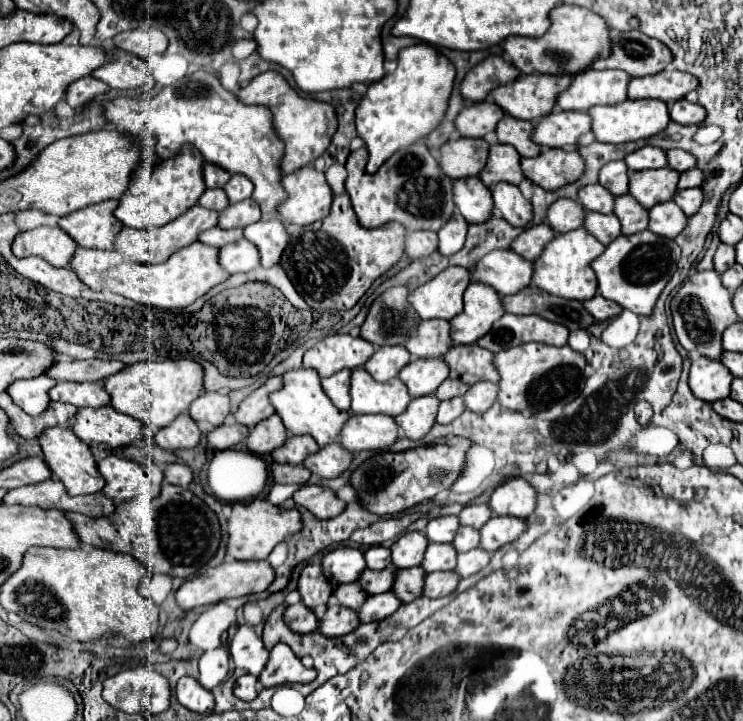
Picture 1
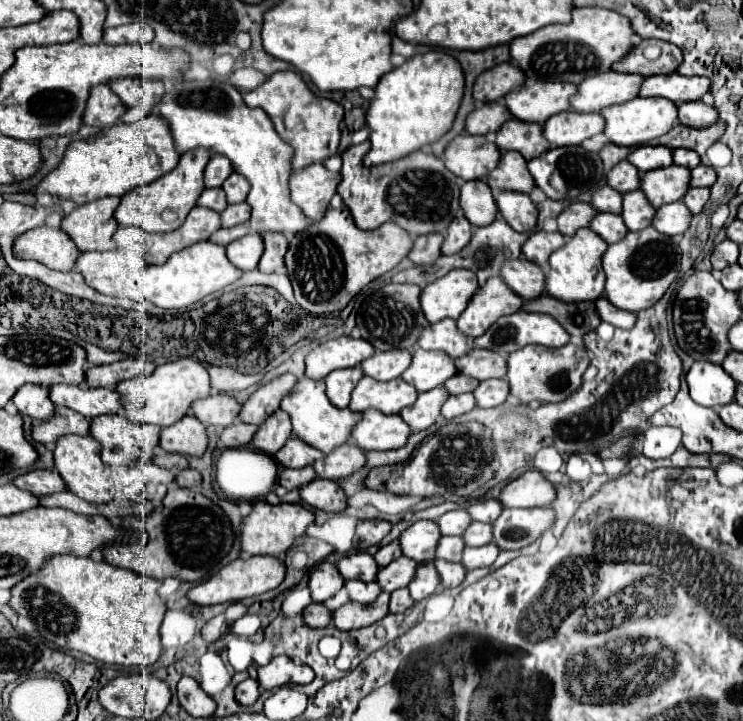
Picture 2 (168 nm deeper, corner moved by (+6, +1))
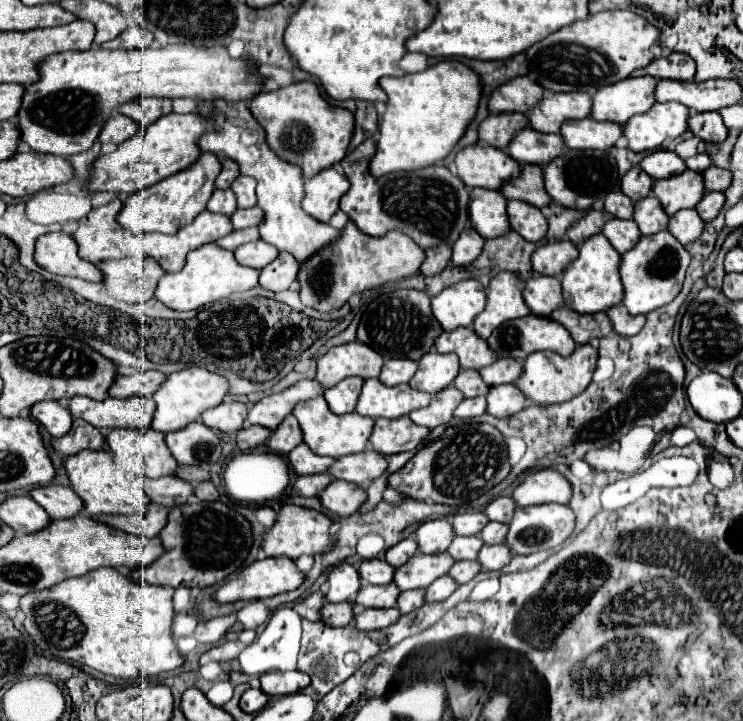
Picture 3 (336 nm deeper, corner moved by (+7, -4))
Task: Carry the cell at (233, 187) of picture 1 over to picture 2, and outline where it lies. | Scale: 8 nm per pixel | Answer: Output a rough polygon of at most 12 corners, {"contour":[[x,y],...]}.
{"contour":[[240,173],[222,185],[228,203],[242,203],[250,185]]}

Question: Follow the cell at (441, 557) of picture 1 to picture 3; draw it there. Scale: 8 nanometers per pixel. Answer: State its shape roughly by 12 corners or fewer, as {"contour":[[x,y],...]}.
{"contour":[[455,536],[449,554],[455,560],[475,560],[483,548],[479,536]]}

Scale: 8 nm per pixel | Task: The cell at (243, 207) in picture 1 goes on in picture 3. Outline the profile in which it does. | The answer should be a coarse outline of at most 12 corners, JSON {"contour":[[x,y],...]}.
{"contour":[[259,206],[237,210],[231,216],[233,228],[259,226],[263,210]]}

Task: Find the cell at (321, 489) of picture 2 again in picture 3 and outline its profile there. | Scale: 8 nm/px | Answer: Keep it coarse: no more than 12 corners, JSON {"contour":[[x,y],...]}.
{"contour":[[333,480],[319,498],[329,512],[345,518],[361,508],[367,492]]}

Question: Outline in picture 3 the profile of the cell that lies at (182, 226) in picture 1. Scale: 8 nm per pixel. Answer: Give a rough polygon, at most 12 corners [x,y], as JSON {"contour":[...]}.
{"contour":[[201,212],[177,234],[143,234],[139,248],[167,272],[233,232],[225,214]]}

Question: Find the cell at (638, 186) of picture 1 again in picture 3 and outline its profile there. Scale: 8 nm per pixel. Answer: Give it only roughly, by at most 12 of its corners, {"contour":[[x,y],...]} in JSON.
{"contour":[[703,174],[655,180],[665,212],[695,208],[705,196]]}

